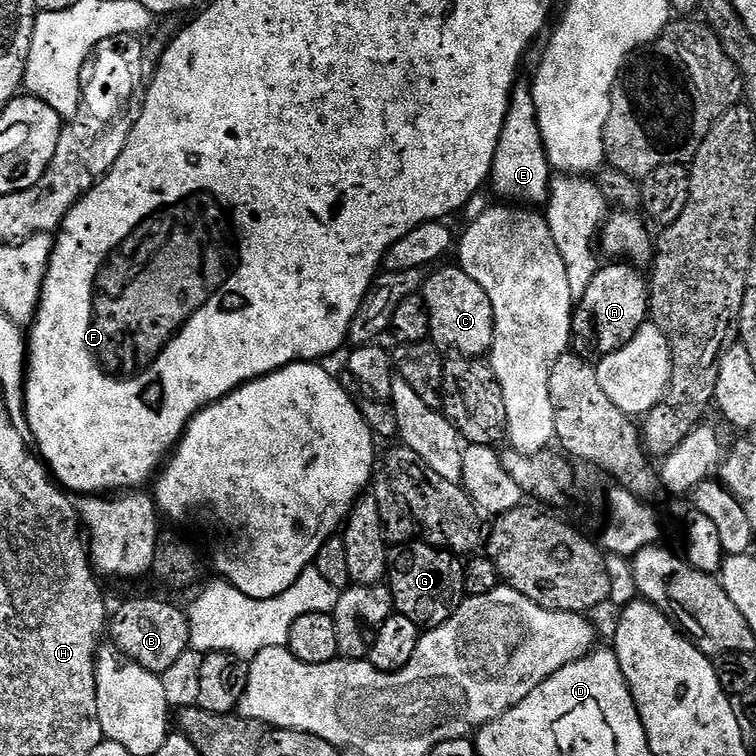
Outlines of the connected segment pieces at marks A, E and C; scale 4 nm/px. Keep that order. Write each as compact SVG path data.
M608 262L608 265L605 263L598 268L590 281L590 286L586 288L582 298L574 304L570 348L575 355L589 362L598 362L606 354L614 354L614 350L626 346L626 342L630 342L630 338L638 334L638 330L650 316L650 284L645 273L643 276L640 272L643 271L639 267L627 262Z
M517 83L512 89L502 134L498 138L498 150L492 163L490 188L504 199L501 201L511 202L516 206L544 206L549 201L553 179L554 172L548 163L548 155L544 152L544 143L540 137L531 83Z
M458 266L442 268L427 277L422 295L431 314L429 339L440 352L482 358L491 351L496 332L493 307L478 282Z

